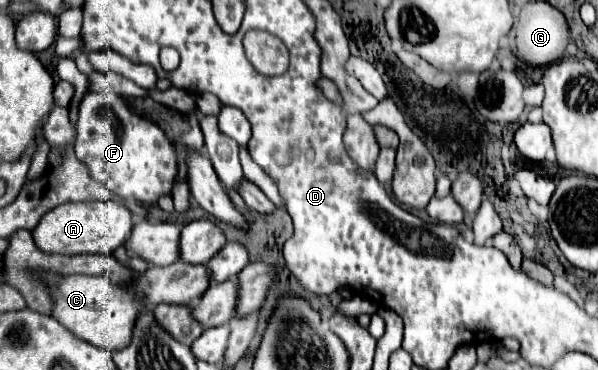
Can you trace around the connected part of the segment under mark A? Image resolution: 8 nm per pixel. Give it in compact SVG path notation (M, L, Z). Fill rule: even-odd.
M77 202L77 204L61 204L45 214L37 228L33 230L33 238L43 252L59 252L59 254L113 254L115 248L123 246L133 230L133 216L129 208L121 202Z

